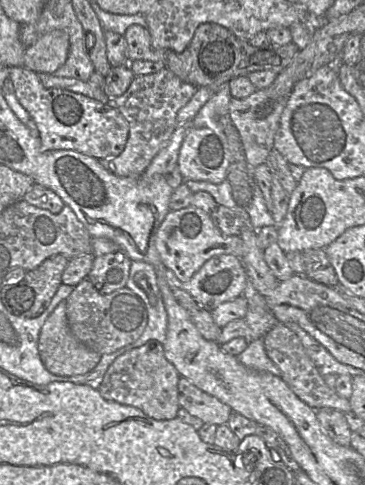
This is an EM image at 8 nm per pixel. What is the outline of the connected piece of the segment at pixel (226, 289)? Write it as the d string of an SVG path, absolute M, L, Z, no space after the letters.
M232 254L212 257L187 282L181 282L169 269L165 272L166 280L171 288L188 291L196 302L204 309L214 310L220 304L236 299L244 294L247 287L247 272L241 259Z

